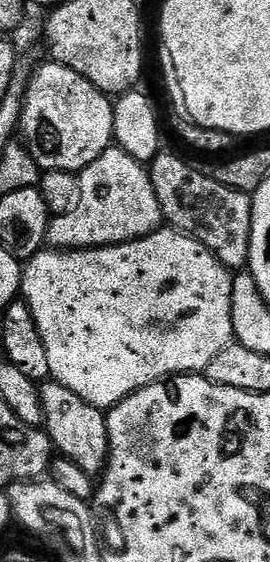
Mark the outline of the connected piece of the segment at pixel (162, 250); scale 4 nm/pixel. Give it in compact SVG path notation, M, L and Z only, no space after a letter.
M160 227L156 229L154 233L148 235L148 237L142 237L136 241L126 241L120 245L106 245L105 247L97 247L96 249L68 249L66 251L50 247L44 248L42 253L32 257L31 260L26 262L23 266L23 291L21 297L22 300L26 301L29 311L33 315L33 319L37 323L37 331L45 343L45 355L49 359L49 371L51 372L50 380L55 381L57 384L61 384L63 387L67 387L69 391L73 391L73 393L79 395L81 399L92 404L93 407L106 411L113 408L117 403L121 403L124 399L126 399L126 397L128 397L128 395L130 395L130 393L136 393L139 389L149 387L150 385L155 384L156 381L162 381L164 379L170 379L180 375L202 374L209 367L209 362L213 360L213 358L219 354L226 345L232 344L235 336L235 328L233 327L233 315L235 313L235 309L233 308L235 305L233 304L235 301L235 285L231 282L231 277L233 277L232 270L224 267L220 261L215 258L212 253L197 239L188 237L186 233L181 233L177 229Z

